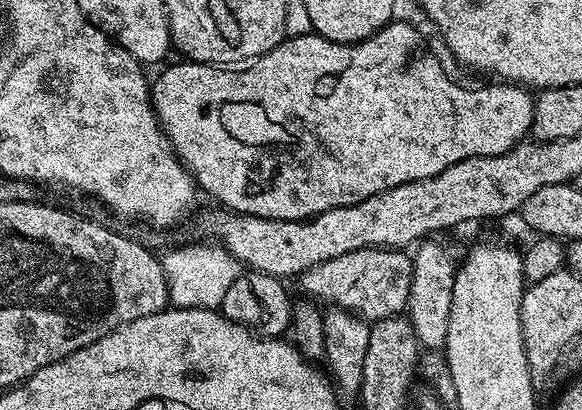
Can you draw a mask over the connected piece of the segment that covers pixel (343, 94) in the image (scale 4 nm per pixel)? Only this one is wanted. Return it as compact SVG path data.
M392 20L388 26L381 28L364 42L330 42L314 32L296 38L284 37L269 53L262 54L242 68L220 68L206 62L179 60L176 66L161 71L159 79L150 83L151 106L159 117L163 135L171 141L175 155L195 179L196 187L202 193L204 190L209 197L216 198L223 205L220 207L228 211L252 214L258 218L301 222L333 208L369 200L369 196L380 194L382 190L397 188L397 184L409 184L425 180L429 176L437 176L445 172L445 168L466 158L504 154L530 135L535 111L535 98L530 89L514 84L491 84L495 86L479 86L476 90L470 90L467 86L447 82L447 74L443 71L438 56L427 51L422 36L409 23L399 21Z

